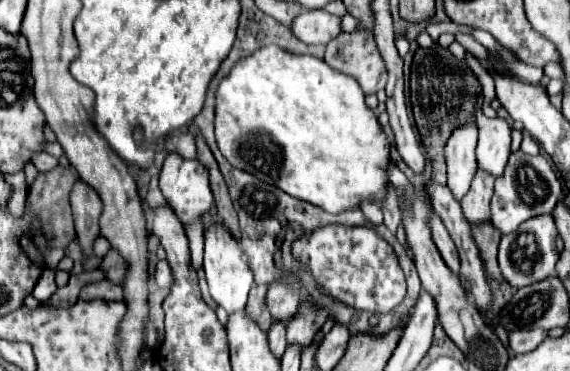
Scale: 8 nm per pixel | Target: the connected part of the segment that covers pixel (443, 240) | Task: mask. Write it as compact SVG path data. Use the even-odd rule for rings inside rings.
M431 207L431 237L433 237L433 243L437 245L443 261L447 263L447 267L453 273L459 273L459 253L455 249L453 239L447 235L447 229L443 227L443 221L439 219L439 215L435 215L433 207Z

